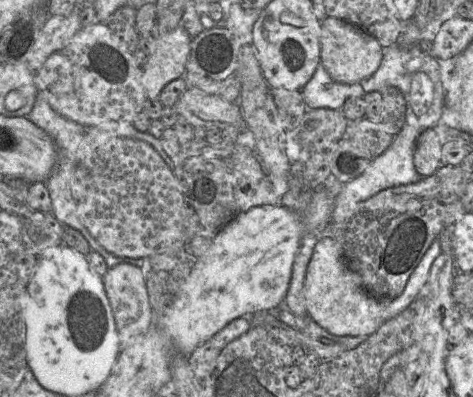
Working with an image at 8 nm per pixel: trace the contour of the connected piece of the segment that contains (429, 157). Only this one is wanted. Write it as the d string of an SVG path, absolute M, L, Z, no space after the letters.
M433 128L424 131L417 140L413 163L421 177L431 176L441 162L441 144Z

